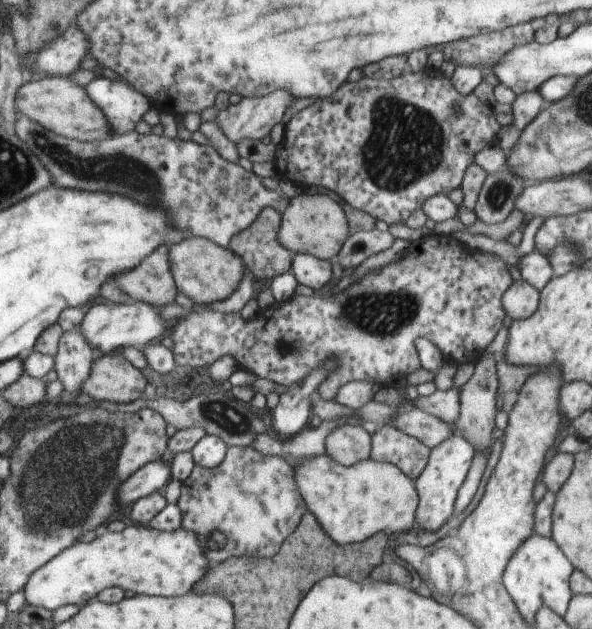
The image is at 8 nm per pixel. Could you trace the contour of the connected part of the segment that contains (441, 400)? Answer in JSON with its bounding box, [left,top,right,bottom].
[406,387,462,423]

